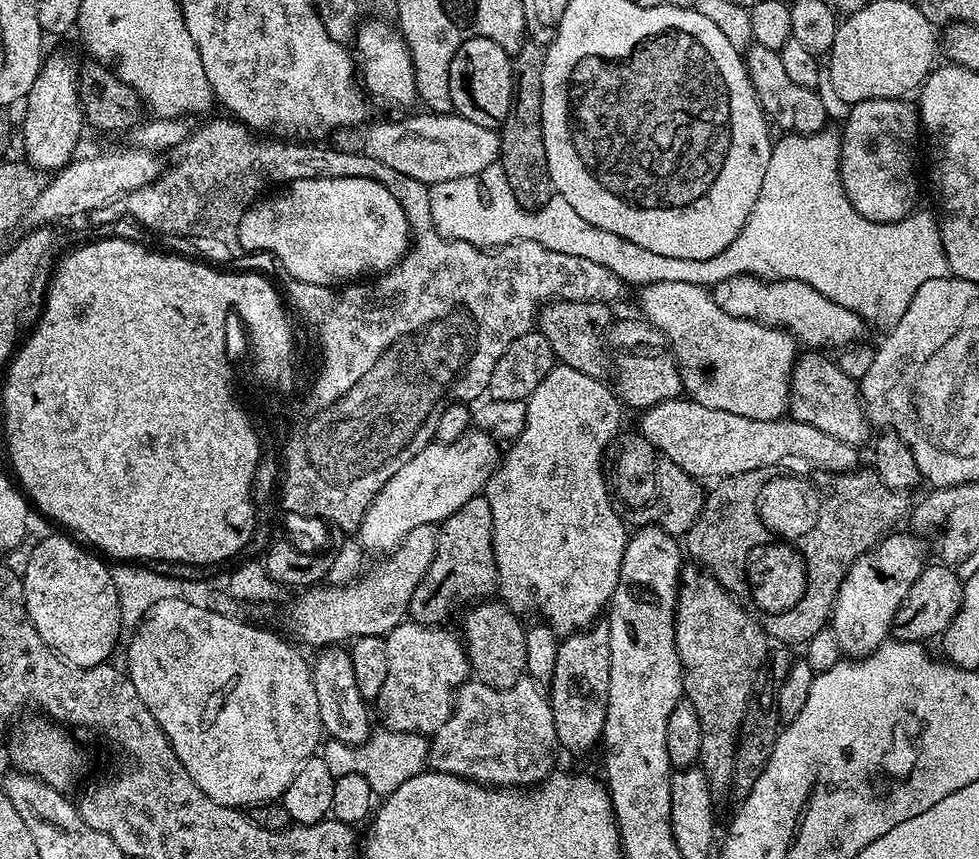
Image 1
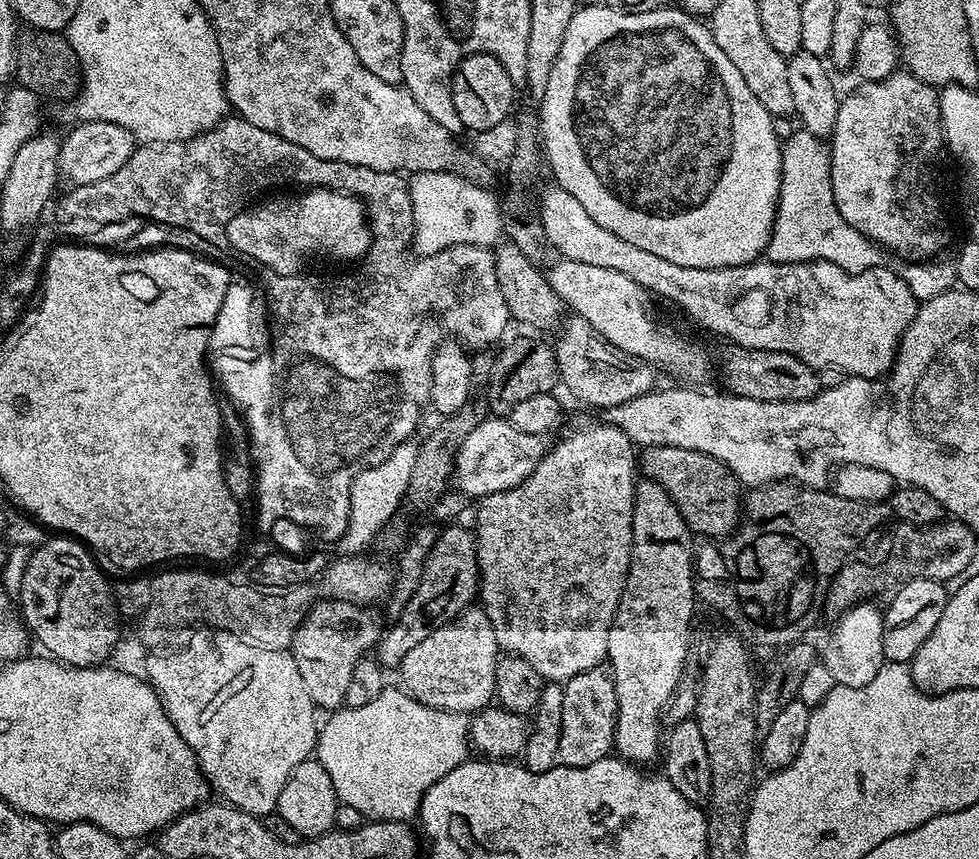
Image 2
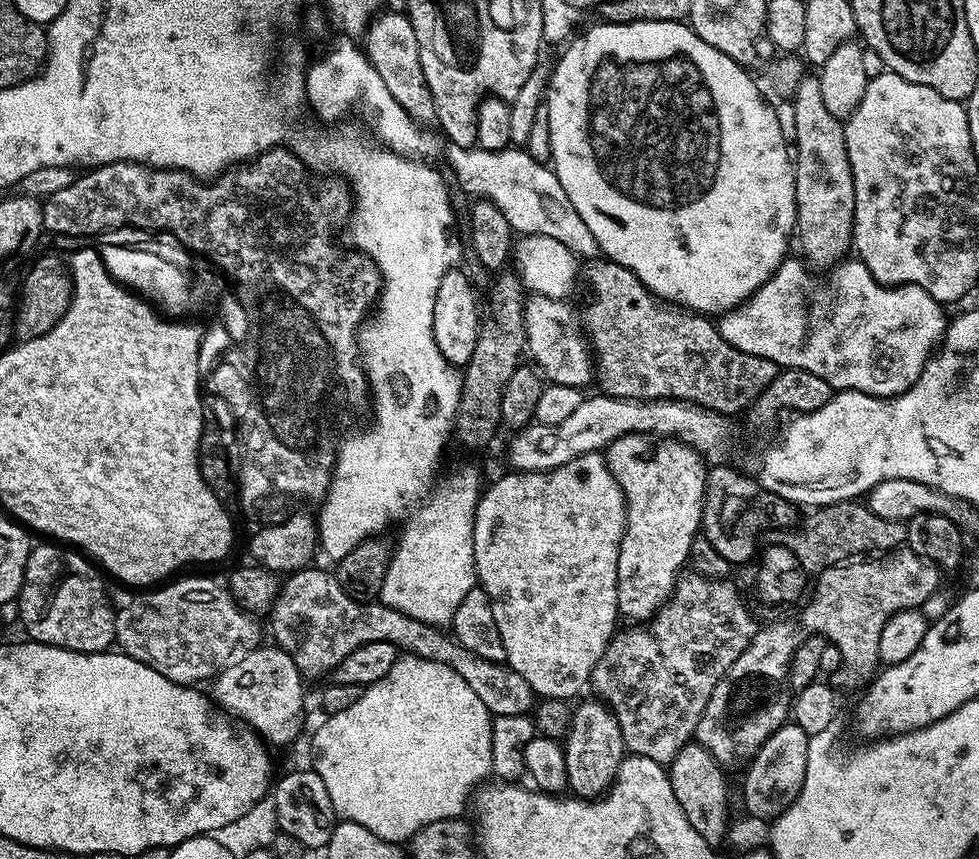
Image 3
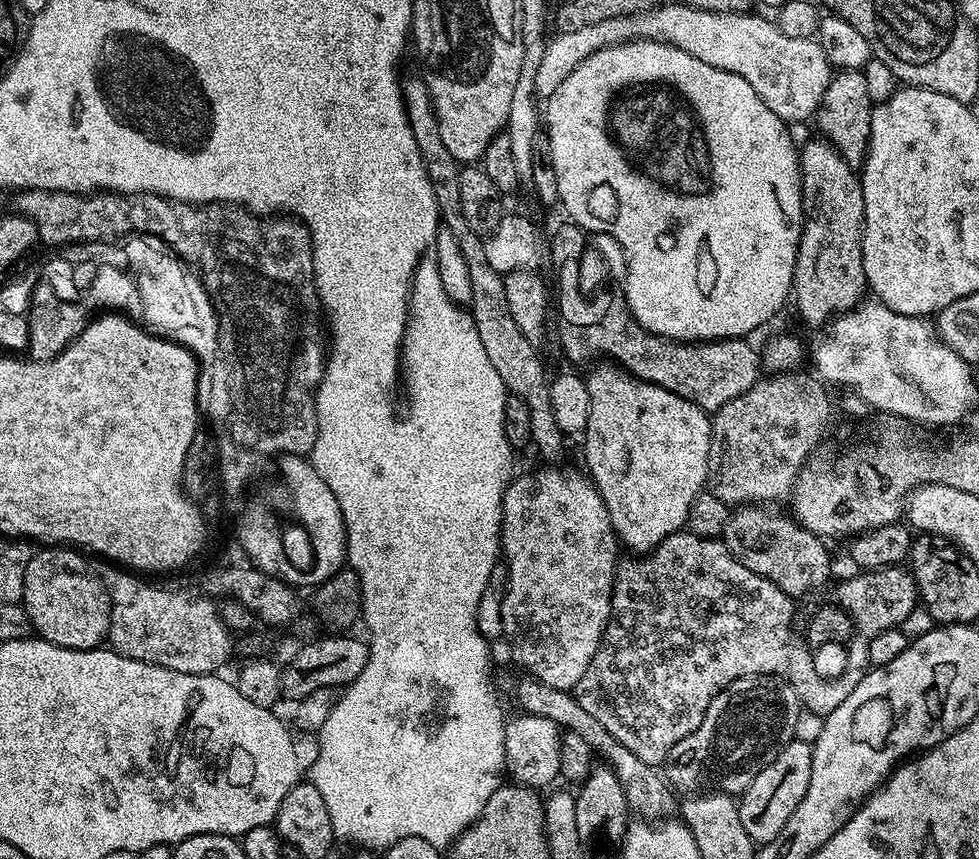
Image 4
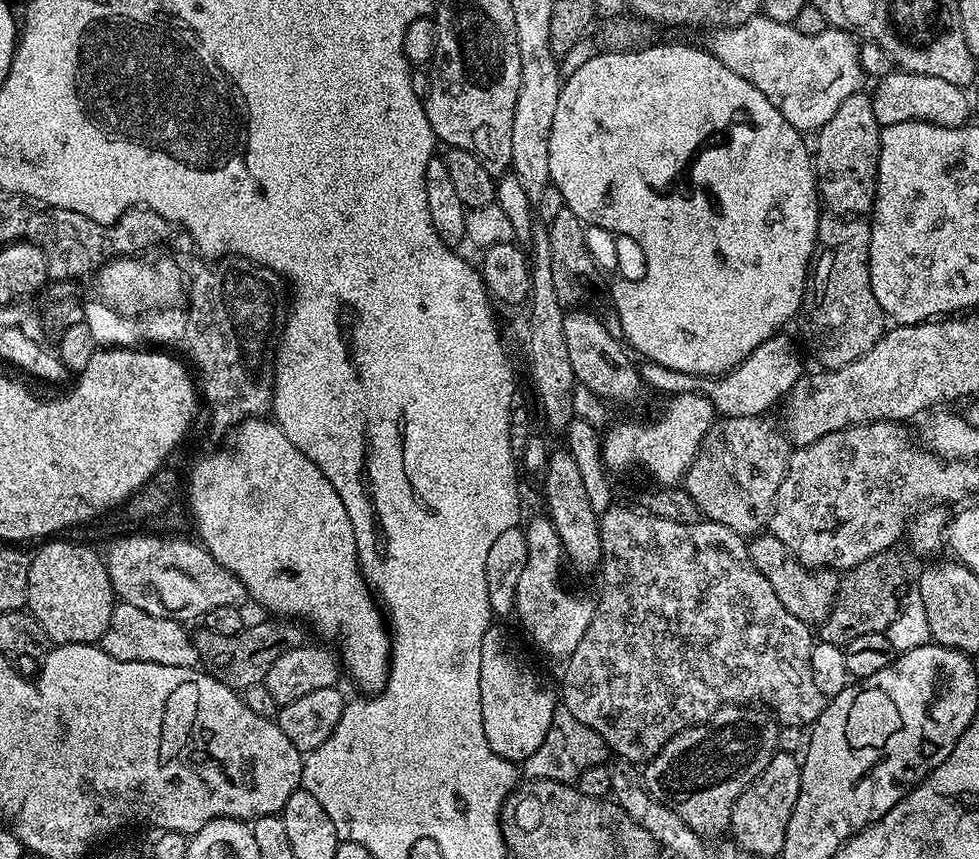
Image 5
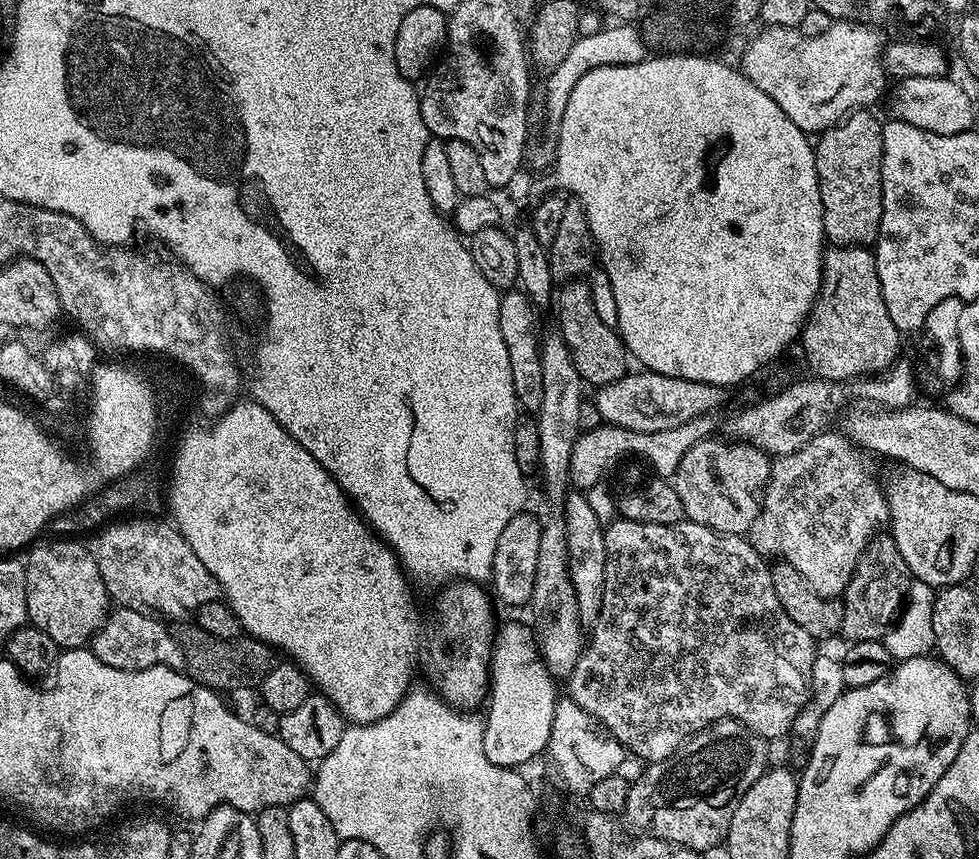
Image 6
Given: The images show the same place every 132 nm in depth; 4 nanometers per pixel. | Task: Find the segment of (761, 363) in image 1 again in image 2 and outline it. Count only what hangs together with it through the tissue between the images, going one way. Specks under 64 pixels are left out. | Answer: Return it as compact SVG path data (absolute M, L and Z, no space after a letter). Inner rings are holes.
M557 259L552 269L547 269L548 285L558 294L565 309L586 318L602 338L606 338L620 352L645 360L653 369L677 376L677 381L688 386L700 386L712 368L708 352L700 344L663 328L652 313L653 297L634 278L606 270L606 266L590 266L587 262Z

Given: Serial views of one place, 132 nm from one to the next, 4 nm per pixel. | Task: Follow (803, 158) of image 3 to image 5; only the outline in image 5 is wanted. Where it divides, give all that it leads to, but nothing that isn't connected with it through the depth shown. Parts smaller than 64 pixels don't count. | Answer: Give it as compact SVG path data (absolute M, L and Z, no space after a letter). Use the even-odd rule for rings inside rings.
M824 214L816 243L818 255L810 268L798 325L804 344L821 369L841 368L866 354L886 331L886 317L870 286L868 247L872 225L856 214Z

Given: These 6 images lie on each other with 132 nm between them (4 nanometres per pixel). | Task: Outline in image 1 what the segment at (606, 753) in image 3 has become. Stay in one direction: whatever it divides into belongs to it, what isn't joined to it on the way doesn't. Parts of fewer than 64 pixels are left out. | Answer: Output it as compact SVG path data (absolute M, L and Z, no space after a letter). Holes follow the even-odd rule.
M597 622L582 632L559 641L550 703L554 714L556 743L568 752L588 752L601 743L610 690L610 634L607 623Z

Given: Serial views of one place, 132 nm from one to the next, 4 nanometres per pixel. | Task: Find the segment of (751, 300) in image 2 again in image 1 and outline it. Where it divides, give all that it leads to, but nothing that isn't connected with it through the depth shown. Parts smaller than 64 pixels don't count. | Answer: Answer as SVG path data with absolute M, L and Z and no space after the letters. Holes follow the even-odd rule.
M735 276L715 284L711 294L714 302L726 310L726 314L734 314L734 318L757 320L759 324L771 328L783 328L792 335L797 345L808 350L843 350L865 339L866 321L861 316L854 314L854 310L846 310L846 306L838 306L838 302L830 302L830 298L818 294L818 290L806 282Z

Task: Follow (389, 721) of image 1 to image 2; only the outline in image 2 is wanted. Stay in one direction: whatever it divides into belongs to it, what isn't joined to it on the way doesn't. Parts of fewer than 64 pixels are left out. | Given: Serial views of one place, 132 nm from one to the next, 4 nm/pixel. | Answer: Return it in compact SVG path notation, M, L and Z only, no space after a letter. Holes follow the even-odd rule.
M483 607L467 608L458 618L439 627L406 654L398 669L401 687L413 700L431 708L474 714L489 707L495 697L500 651L494 626L486 617Z

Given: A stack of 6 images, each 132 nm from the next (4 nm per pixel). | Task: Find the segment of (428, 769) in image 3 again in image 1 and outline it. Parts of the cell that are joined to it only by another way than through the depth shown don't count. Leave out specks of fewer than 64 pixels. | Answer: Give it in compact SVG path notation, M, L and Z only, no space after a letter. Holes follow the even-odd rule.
M376 730L369 735L365 744L343 744L334 739L327 741L328 749L322 752L323 758L330 766L332 775L339 777L346 774L360 774L366 778L373 793L387 794L398 790L402 782L414 778L425 771L428 763L429 741L418 733L398 733Z

